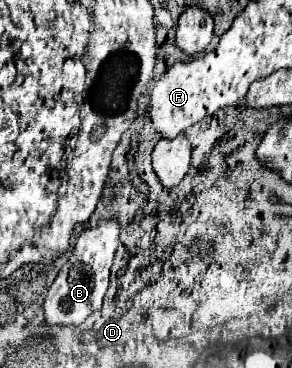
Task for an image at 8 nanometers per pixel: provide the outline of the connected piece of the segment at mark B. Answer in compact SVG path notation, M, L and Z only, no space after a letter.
M117 217L101 219L95 227L79 233L69 263L61 267L43 303L45 321L49 325L81 325L93 311L101 309L101 299L109 285L109 271L119 245L119 235L121 225Z

